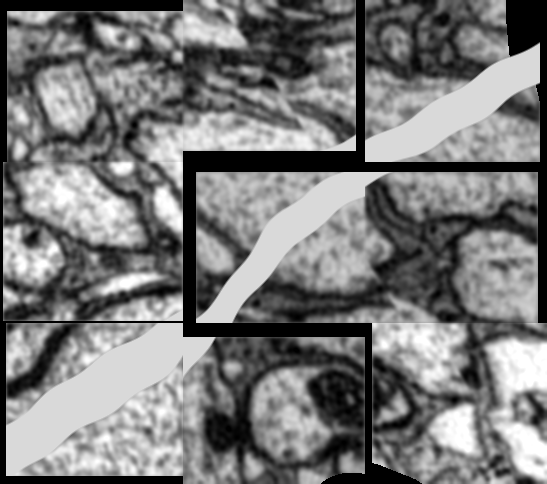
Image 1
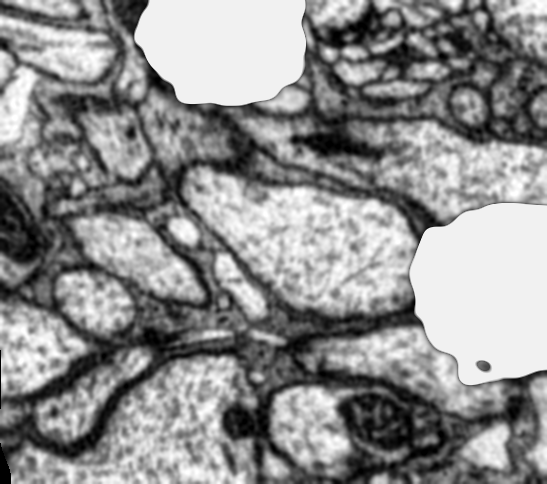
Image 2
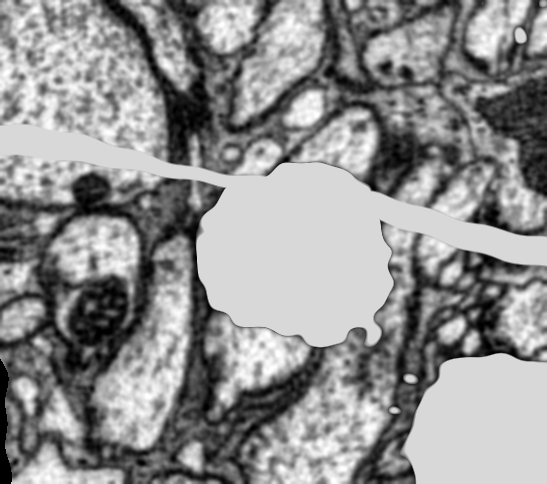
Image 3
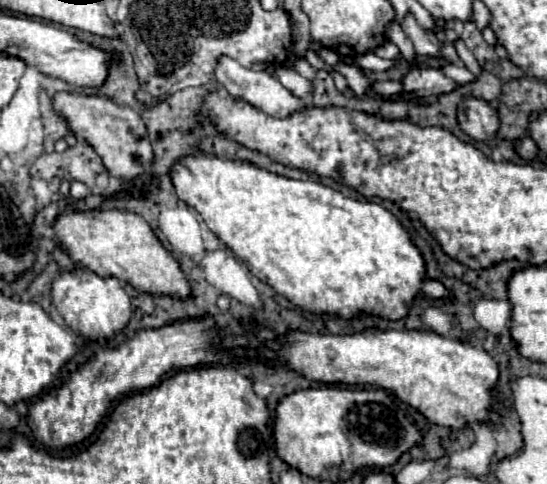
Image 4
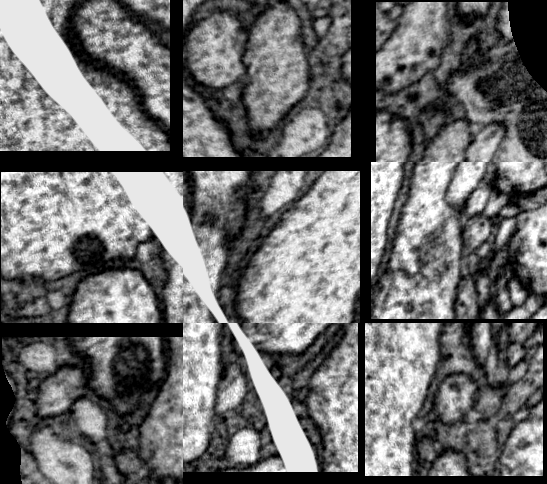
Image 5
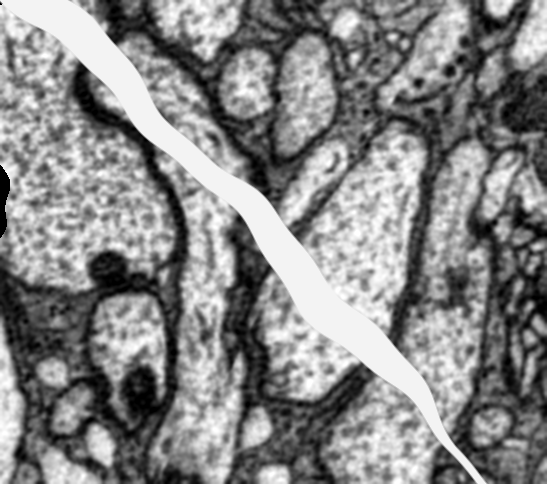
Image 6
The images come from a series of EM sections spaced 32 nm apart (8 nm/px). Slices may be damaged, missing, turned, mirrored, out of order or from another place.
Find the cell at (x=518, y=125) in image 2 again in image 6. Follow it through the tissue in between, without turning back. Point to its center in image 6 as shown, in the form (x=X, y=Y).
(x=446, y=479)

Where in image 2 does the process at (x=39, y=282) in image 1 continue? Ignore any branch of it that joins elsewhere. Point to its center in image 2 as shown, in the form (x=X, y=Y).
(x=94, y=301)

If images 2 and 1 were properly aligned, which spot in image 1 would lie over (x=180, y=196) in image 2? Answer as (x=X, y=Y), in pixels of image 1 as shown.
(x=121, y=141)

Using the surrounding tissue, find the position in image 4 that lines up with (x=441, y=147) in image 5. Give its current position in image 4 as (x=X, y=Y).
(x=219, y=117)

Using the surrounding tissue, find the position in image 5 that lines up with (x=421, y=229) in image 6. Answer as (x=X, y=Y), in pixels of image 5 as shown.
(x=402, y=207)

